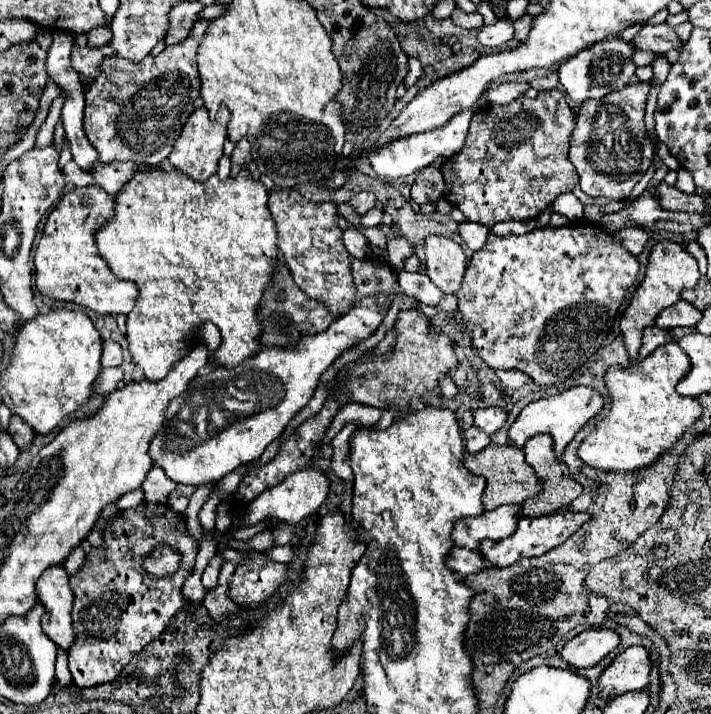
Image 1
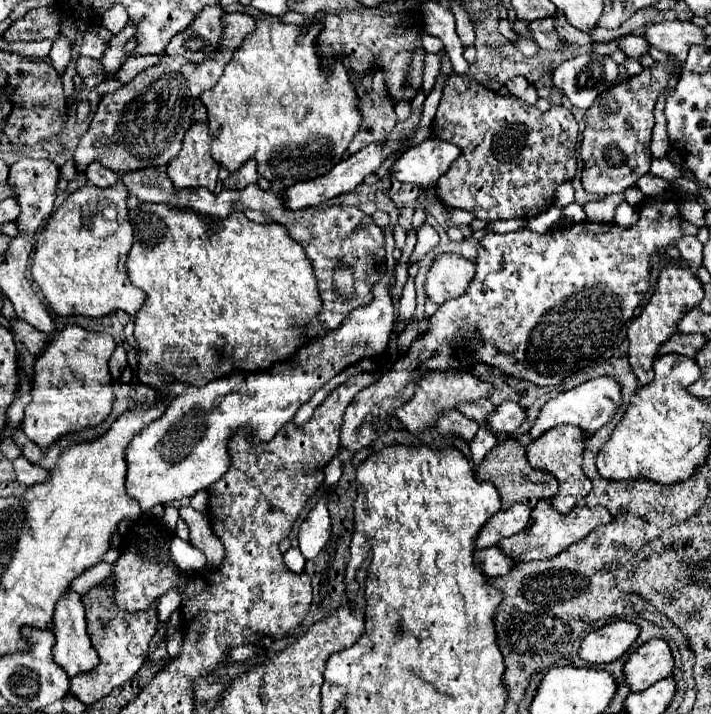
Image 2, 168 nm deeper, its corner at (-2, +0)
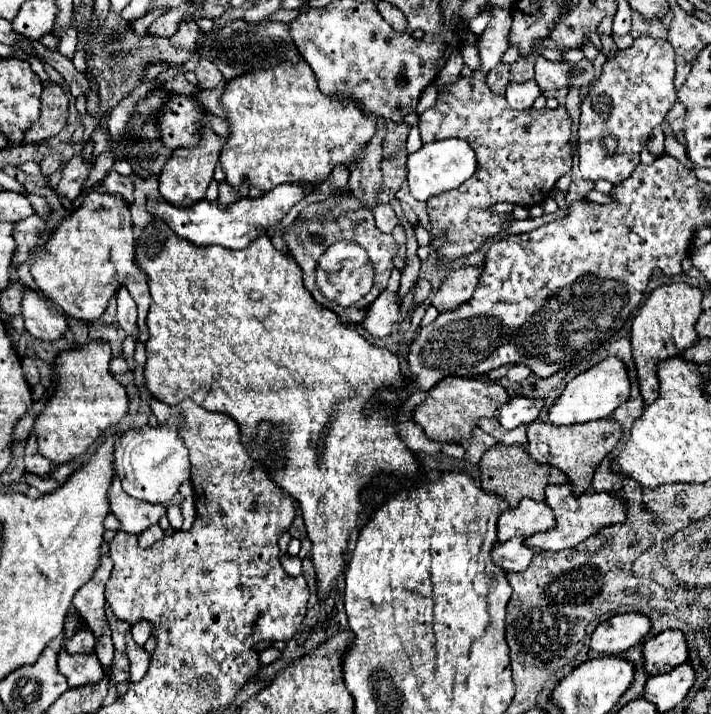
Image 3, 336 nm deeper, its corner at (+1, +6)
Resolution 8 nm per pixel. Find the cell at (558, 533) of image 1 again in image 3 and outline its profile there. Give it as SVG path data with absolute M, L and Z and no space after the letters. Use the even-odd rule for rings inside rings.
M571 483L549 485L545 495L547 495L545 503L555 511L557 527L547 531L547 533L537 533L537 535L531 535L529 539L525 539L525 543L529 547L539 549L539 551L563 551L563 549L577 547L587 537L595 535L599 529L603 529L607 525L623 523L627 519L627 507L629 505L627 505L627 501L623 501L617 495L613 497L609 493L583 493L579 497L575 497Z

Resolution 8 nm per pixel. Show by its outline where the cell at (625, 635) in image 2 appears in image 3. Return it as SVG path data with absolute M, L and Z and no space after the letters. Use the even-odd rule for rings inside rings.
M641 613L615 615L597 625L591 637L591 649L597 653L619 655L629 647L637 645L651 629L651 621Z

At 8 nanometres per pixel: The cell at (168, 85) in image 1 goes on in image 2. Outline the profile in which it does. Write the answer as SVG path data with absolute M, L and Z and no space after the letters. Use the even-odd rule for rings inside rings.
M226 13L222 17L220 53L212 61L190 63L184 61L184 57L162 55L158 65L138 73L128 85L102 95L90 129L86 131L74 153L76 169L84 171L92 161L100 161L114 173L136 171L148 165L168 165L170 159L180 153L182 139L192 125L194 99L198 99L200 93L204 93L218 81L226 61L230 61L232 57L232 51L252 29L254 19L248 13Z

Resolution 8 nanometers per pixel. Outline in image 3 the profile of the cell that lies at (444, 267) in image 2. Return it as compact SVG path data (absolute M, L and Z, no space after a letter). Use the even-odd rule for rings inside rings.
M461 267L447 275L443 285L433 297L433 307L441 311L453 311L461 307L461 303L467 303L473 297L473 291L477 287L477 281L481 277L481 269L477 267Z

